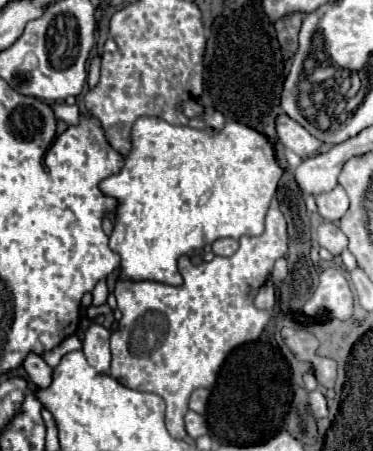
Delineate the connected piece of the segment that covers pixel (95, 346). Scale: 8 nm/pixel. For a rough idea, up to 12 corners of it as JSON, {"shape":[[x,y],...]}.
{"shape":[[93,324],[83,352],[99,374],[109,374],[111,332]]}

